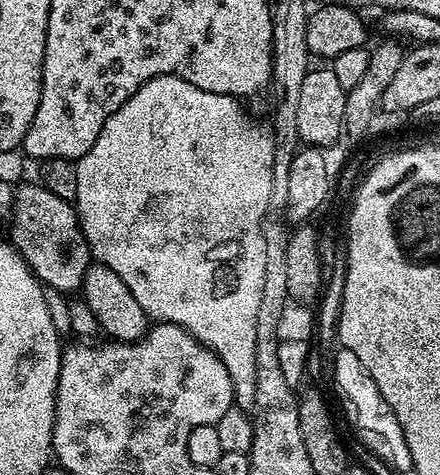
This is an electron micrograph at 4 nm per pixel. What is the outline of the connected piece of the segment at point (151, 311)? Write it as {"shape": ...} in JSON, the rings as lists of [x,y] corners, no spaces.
{"shape":[[[161,75],[149,79],[124,101],[124,105],[120,105],[120,109],[116,109],[116,113],[108,117],[108,121],[104,121],[100,137],[96,137],[96,145],[92,145],[92,149],[88,149],[88,153],[84,153],[84,157],[77,160],[76,197],[73,202],[78,212],[79,228],[90,246],[91,256],[108,269],[112,269],[112,273],[116,273],[116,277],[120,277],[120,281],[128,285],[132,297],[140,301],[151,320],[174,323],[200,340],[209,351],[213,351],[224,369],[228,369],[237,406],[250,409],[253,408],[256,397],[256,323],[264,289],[265,243],[261,225],[269,207],[272,190],[274,136],[269,130],[261,131],[256,124],[250,123],[249,117],[242,112],[238,103],[241,102],[235,96],[208,93],[175,75]]]}

